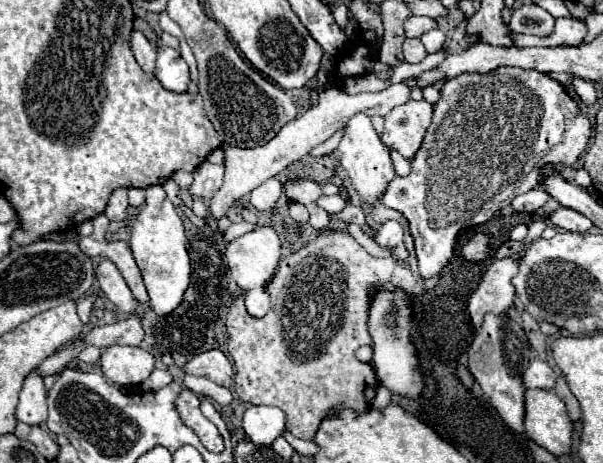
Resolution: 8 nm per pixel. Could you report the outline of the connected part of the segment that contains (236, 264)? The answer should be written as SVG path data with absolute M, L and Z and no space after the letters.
M259 226L239 238L235 238L233 242L227 244L227 252L225 252L231 276L235 278L237 286L243 290L245 294L245 306L247 312L255 318L265 316L270 308L270 296L267 293L267 284L275 274L275 268L279 264L281 258L281 240L279 234L269 228L269 226Z

